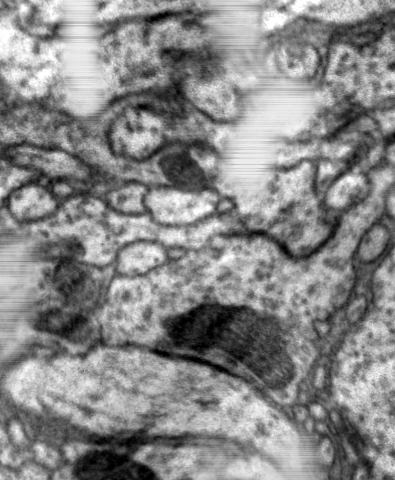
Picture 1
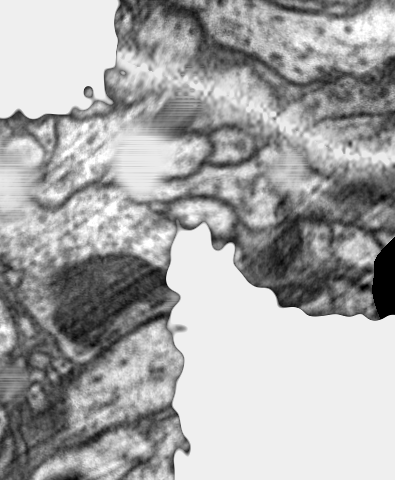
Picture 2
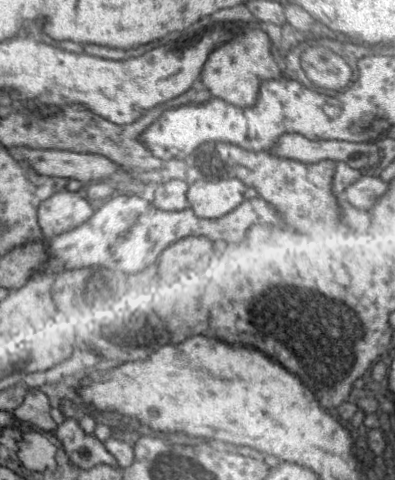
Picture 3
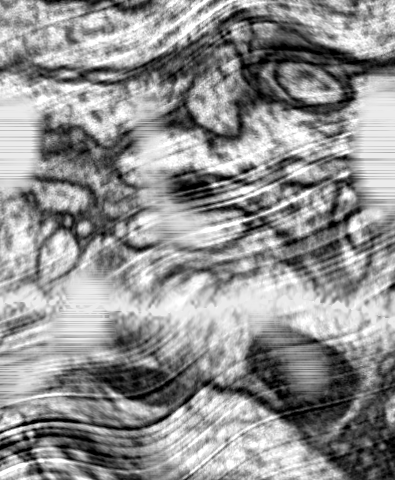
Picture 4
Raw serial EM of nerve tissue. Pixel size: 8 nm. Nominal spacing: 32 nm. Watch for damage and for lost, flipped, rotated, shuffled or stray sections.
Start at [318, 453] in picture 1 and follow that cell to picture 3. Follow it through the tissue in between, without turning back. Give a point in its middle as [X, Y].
[377, 442]

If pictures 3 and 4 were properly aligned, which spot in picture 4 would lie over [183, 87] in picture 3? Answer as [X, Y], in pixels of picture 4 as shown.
[170, 110]

